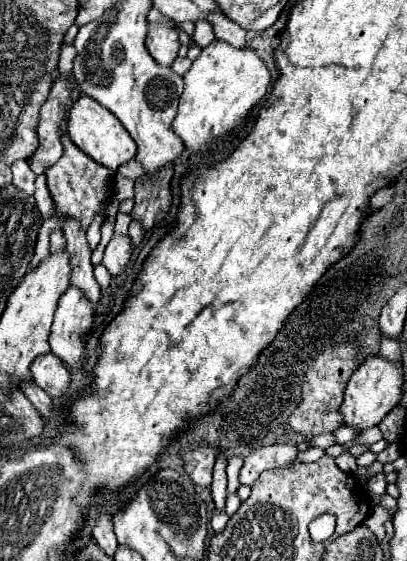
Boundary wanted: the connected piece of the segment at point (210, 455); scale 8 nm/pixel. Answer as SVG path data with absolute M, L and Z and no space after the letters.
M197 446L185 452L185 470L199 486L211 486L211 472L215 464L217 450L209 446Z

